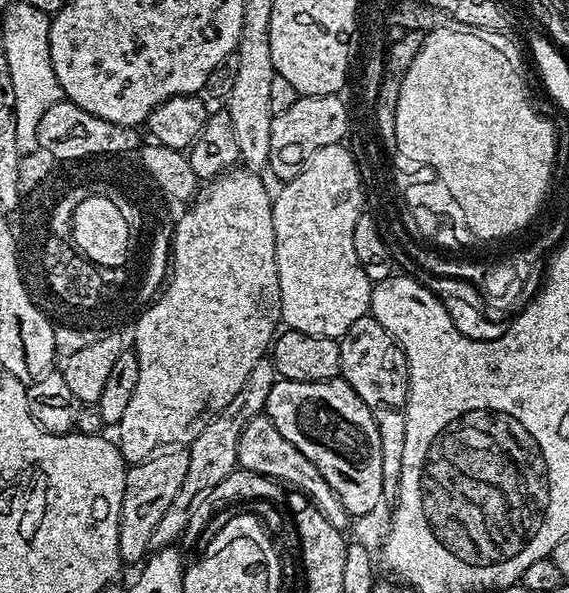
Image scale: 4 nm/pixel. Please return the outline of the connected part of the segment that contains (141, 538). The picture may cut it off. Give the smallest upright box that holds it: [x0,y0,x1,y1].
[120,445,190,564]

